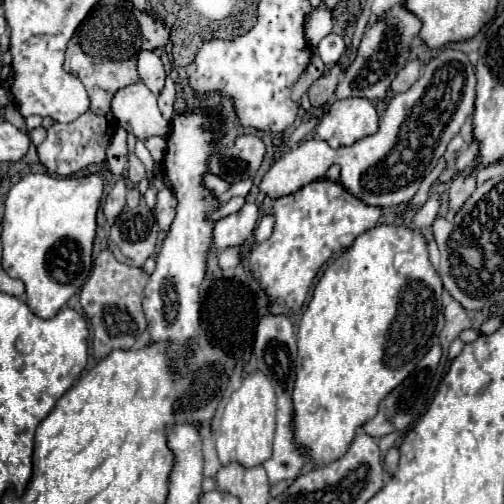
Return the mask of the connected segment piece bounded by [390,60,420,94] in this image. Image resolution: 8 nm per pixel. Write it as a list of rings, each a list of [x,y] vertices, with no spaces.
[[[418,60],[408,62],[408,64],[398,72],[398,76],[392,80],[392,84],[390,84],[392,94],[406,92],[406,90],[418,80],[418,76],[420,76],[420,62],[418,62]]]

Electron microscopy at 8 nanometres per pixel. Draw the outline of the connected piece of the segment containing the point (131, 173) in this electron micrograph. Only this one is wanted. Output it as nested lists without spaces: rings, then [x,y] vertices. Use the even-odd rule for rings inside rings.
[[[130,150],[130,152],[128,152],[128,180],[134,182],[134,184],[138,184],[138,182],[144,178],[144,174],[146,174],[144,164],[142,164],[142,162],[136,158],[136,154]]]

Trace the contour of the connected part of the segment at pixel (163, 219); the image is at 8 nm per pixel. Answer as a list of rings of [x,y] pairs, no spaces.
[[[164,188],[156,194],[156,206],[154,206],[154,218],[158,222],[158,226],[168,232],[170,230],[170,224],[176,216],[176,198],[174,198],[174,192]]]

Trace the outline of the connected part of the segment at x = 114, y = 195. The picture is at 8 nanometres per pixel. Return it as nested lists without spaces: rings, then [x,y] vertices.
[[[118,180],[114,184],[114,188],[110,190],[110,194],[106,196],[104,206],[102,206],[106,220],[116,218],[120,214],[120,210],[124,208],[124,204],[126,204],[126,184],[124,184],[124,180]]]

